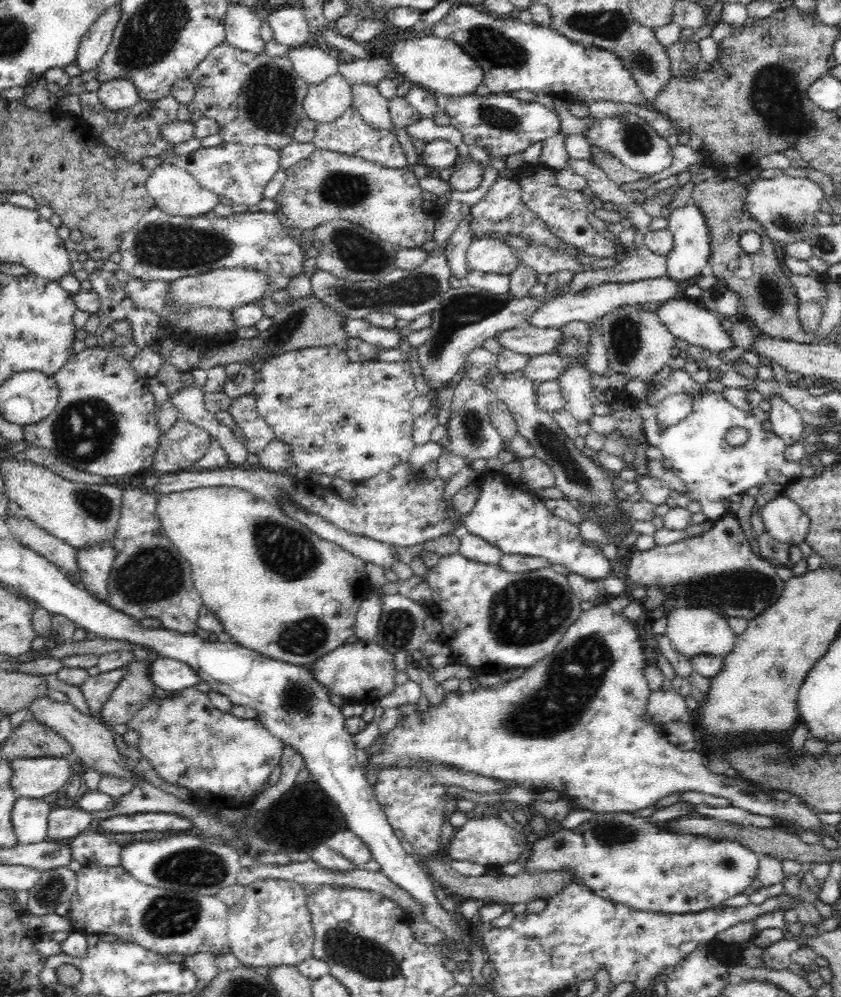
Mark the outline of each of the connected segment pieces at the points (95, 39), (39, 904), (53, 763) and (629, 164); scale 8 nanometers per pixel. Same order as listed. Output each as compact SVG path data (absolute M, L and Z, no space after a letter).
M119 2L96 18L88 32L82 37L75 63L82 72L95 70L104 53L108 50L115 24L119 19Z
M68 866L45 870L40 874L38 884L28 890L25 911L36 916L54 914L56 906L69 901L76 888L77 872L68 869Z
M40 757L9 760L12 776L9 778L18 797L40 799L57 792L70 778L74 759L68 757Z
M616 114L616 116L604 116L604 118L593 118L589 116L592 121L592 127L583 135L588 140L590 146L598 146L601 154L610 154L613 158L620 160L628 169L636 171L644 175L646 178L650 178L653 175L667 170L673 162L672 147L669 146L666 139L659 136L652 126L648 125L648 122L639 114Z

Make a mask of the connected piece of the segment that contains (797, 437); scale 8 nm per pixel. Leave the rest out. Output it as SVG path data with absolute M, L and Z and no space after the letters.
M772 395L768 400L771 403L769 421L772 431L784 441L785 446L801 441L802 432L808 427L802 420L800 412L780 395Z

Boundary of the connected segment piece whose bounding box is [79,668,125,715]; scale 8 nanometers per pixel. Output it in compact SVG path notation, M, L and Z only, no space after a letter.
M121 668L117 671L90 675L82 682L82 686L79 686L93 715L97 715L102 710L103 704L109 699L112 690L118 686L124 670L125 668Z

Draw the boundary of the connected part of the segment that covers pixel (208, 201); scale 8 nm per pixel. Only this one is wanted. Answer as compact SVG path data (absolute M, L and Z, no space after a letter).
M167 161L153 171L146 187L155 206L172 216L196 218L212 212L220 202L218 194L200 186L182 168Z

